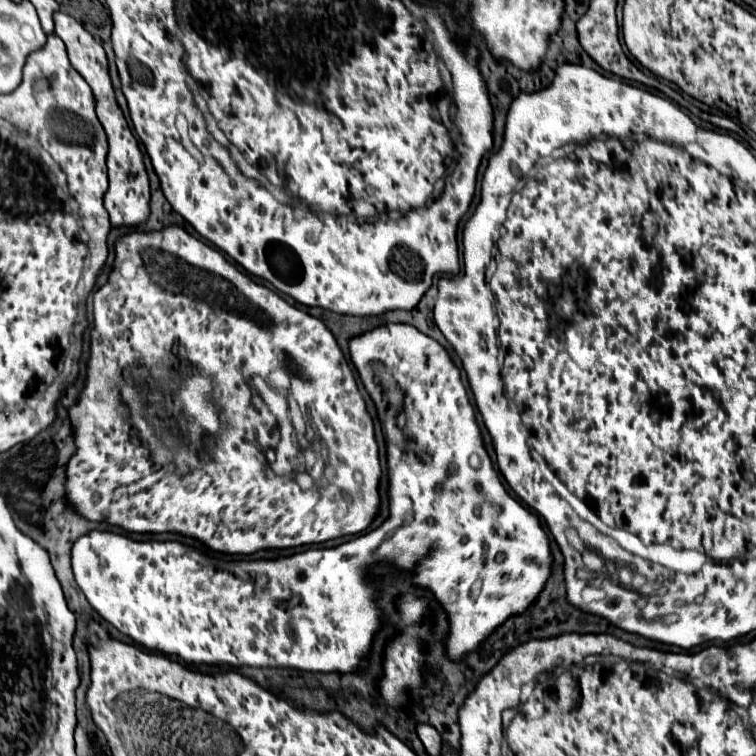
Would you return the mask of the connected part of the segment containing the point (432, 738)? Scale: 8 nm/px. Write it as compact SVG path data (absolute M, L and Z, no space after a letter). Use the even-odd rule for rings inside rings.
M417 723L415 729L417 729L419 739L423 741L427 753L437 753L437 749L441 749L441 735L437 733L437 729L433 725L429 725L429 723Z

